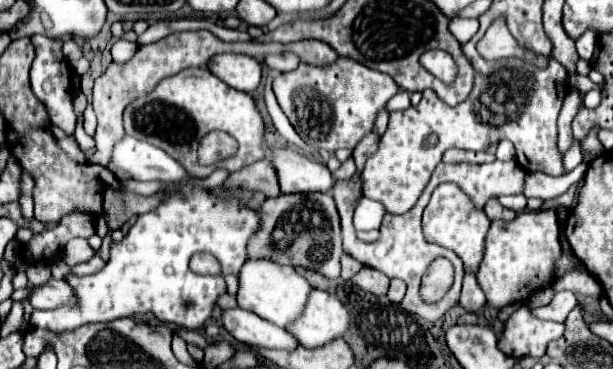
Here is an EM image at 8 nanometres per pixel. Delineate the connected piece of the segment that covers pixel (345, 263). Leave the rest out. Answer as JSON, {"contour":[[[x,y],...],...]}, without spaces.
{"contour":[[[348,255],[342,257],[342,279],[350,279],[360,269],[362,269],[362,265],[356,263],[352,257],[348,257]]]}

